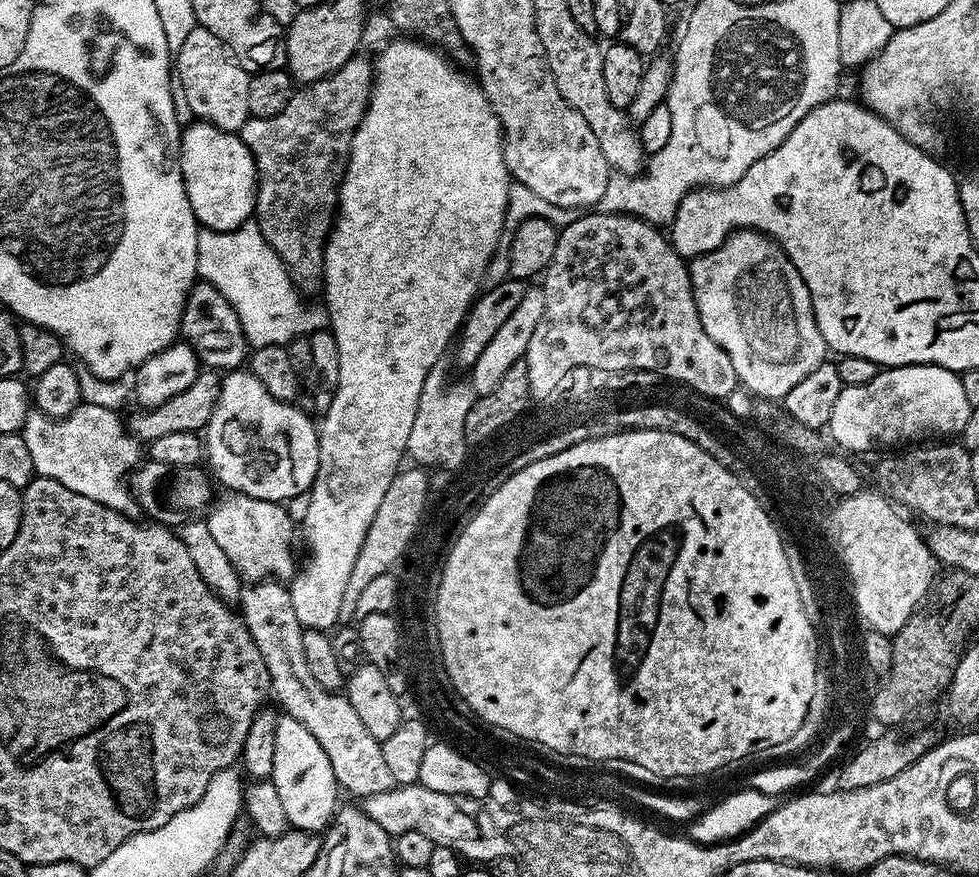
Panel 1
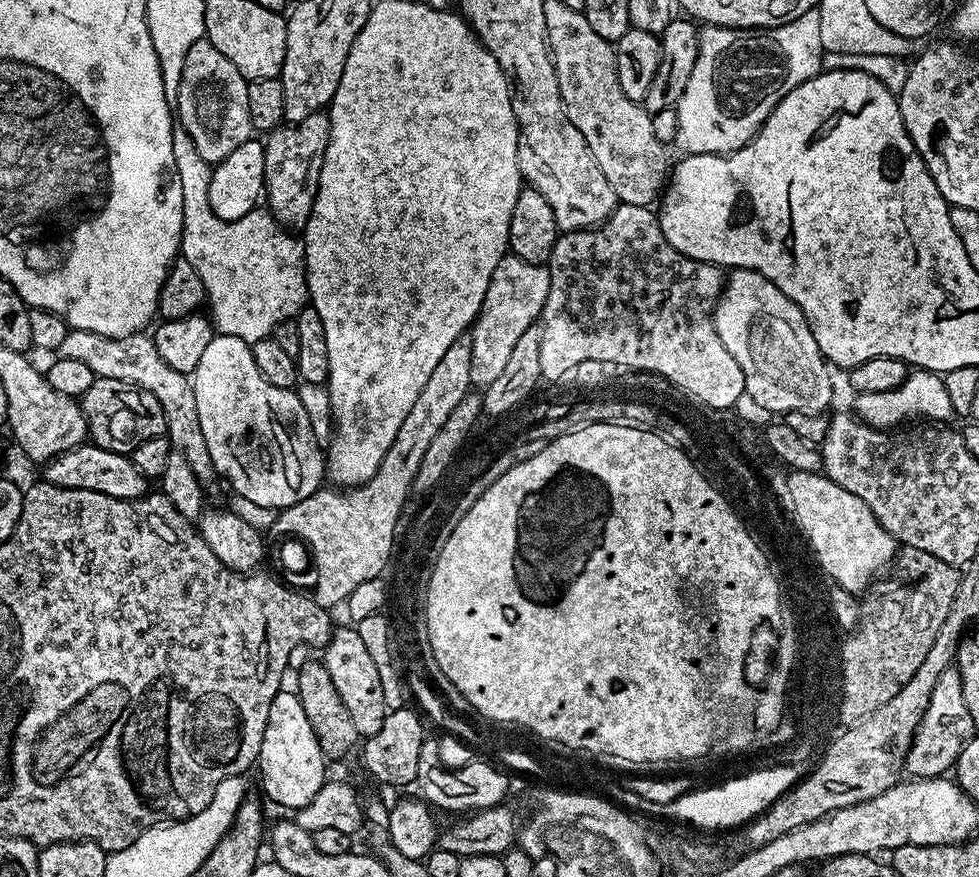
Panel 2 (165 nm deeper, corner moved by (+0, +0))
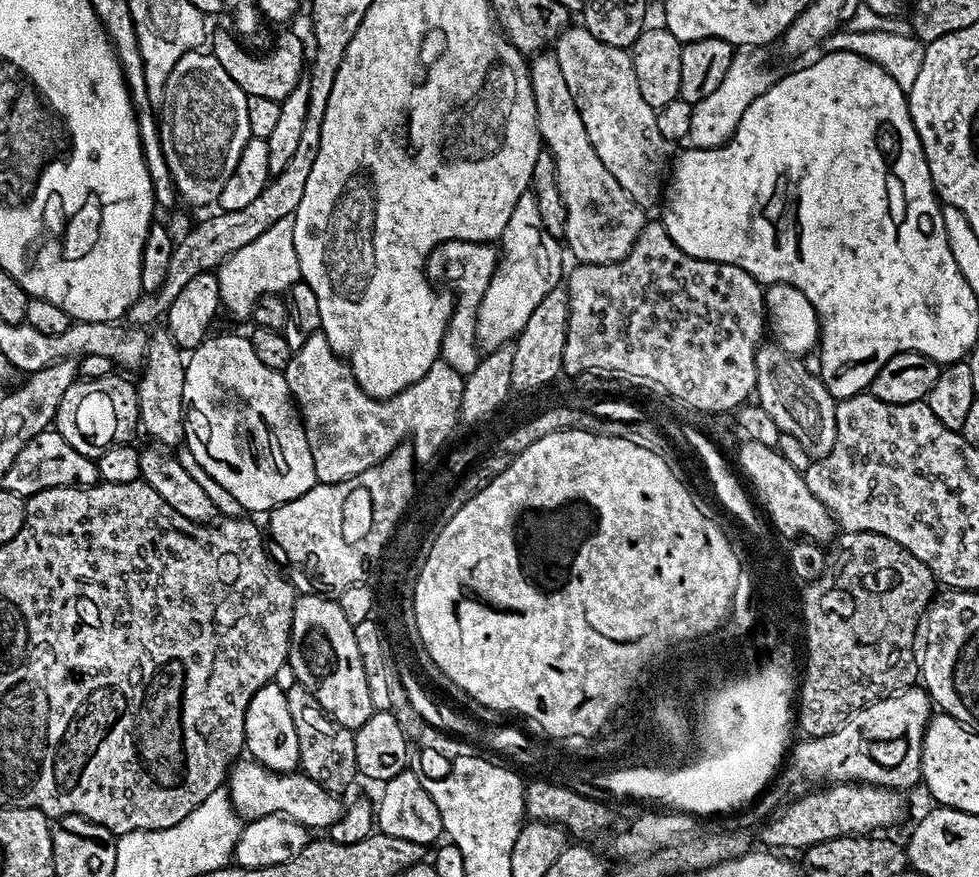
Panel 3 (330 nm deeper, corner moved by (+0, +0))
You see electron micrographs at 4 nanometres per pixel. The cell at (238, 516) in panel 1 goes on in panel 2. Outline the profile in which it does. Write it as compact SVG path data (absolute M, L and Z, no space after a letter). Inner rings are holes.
M71 329L62 341L59 358L71 358L90 366L98 378L118 378L122 382L137 384L142 390L154 394L158 398L158 406L162 406L162 414L166 418L166 433L169 444L175 451L190 462L190 470L201 482L207 476L215 477L217 471L212 465L210 450L206 450L206 438L202 434L202 422L198 422L198 398L194 398L191 379L185 373L166 366L158 355L151 335L136 332L133 336L122 338L106 338L102 334L94 334L86 330Z

